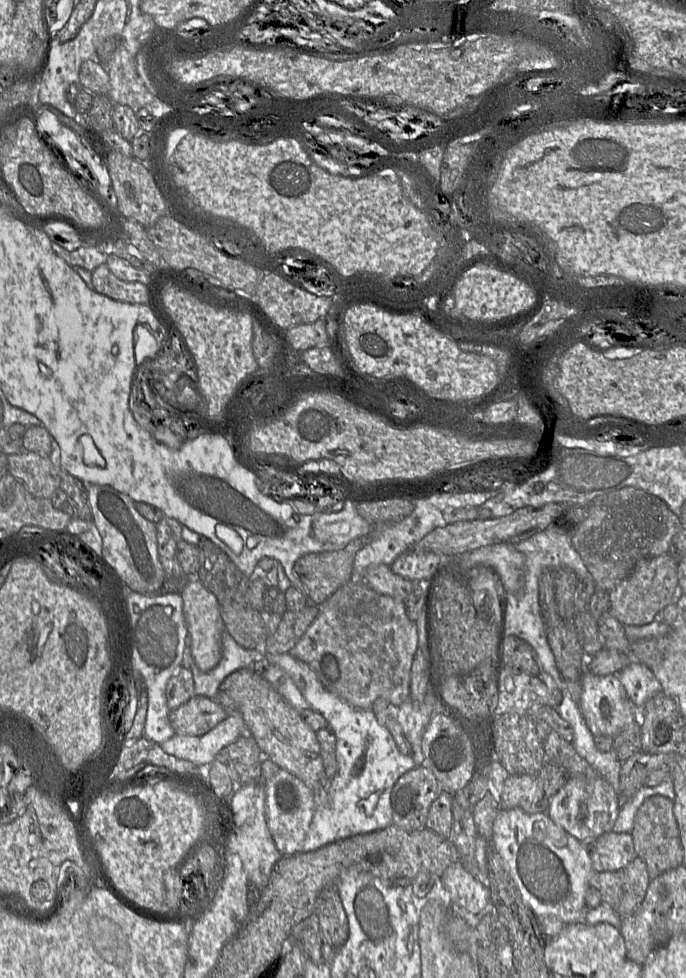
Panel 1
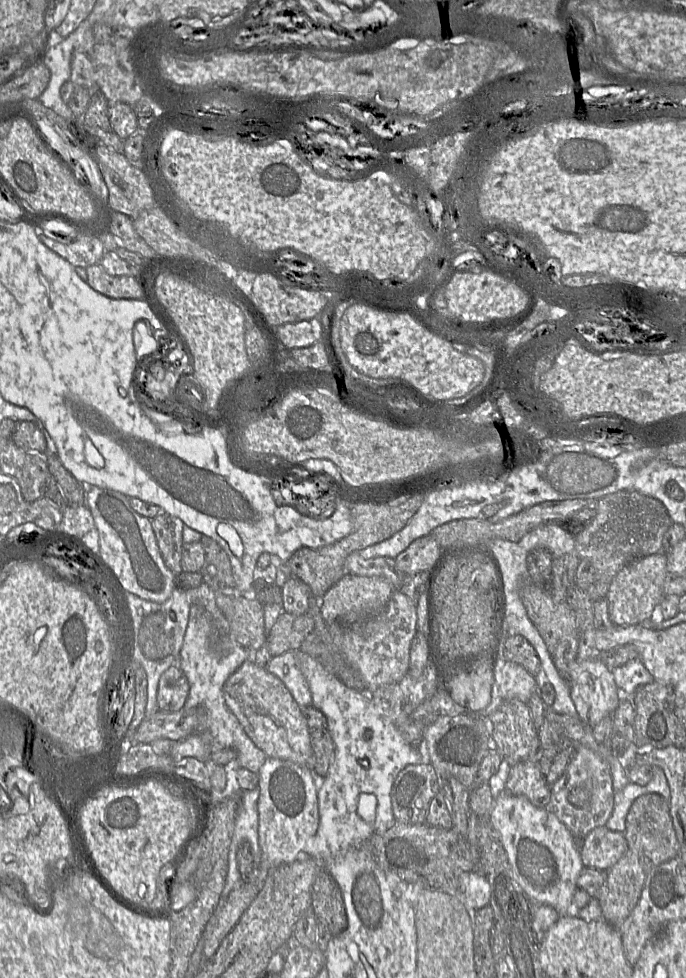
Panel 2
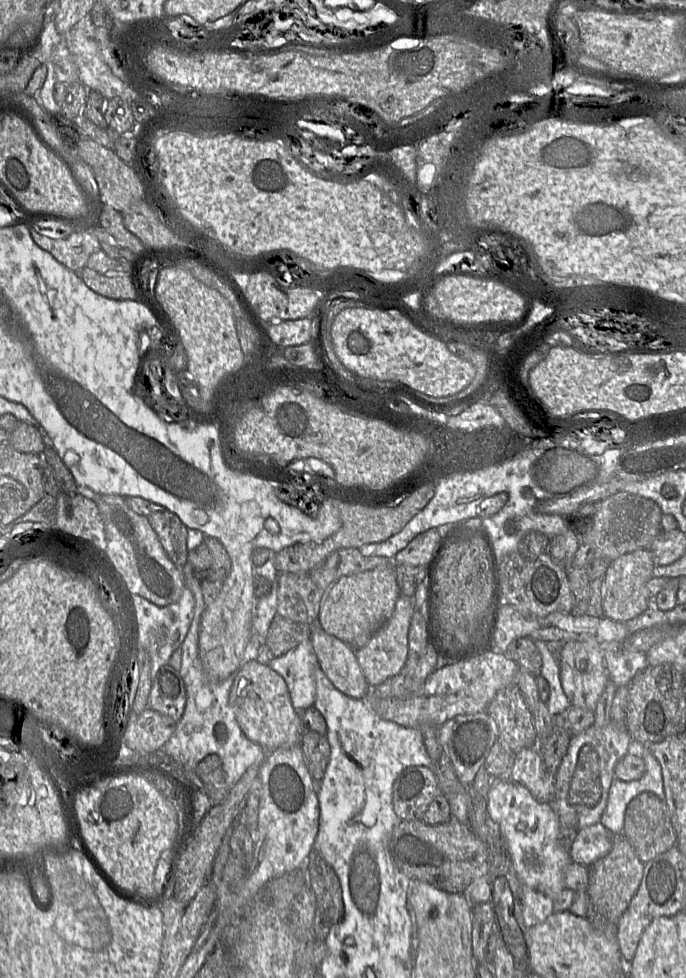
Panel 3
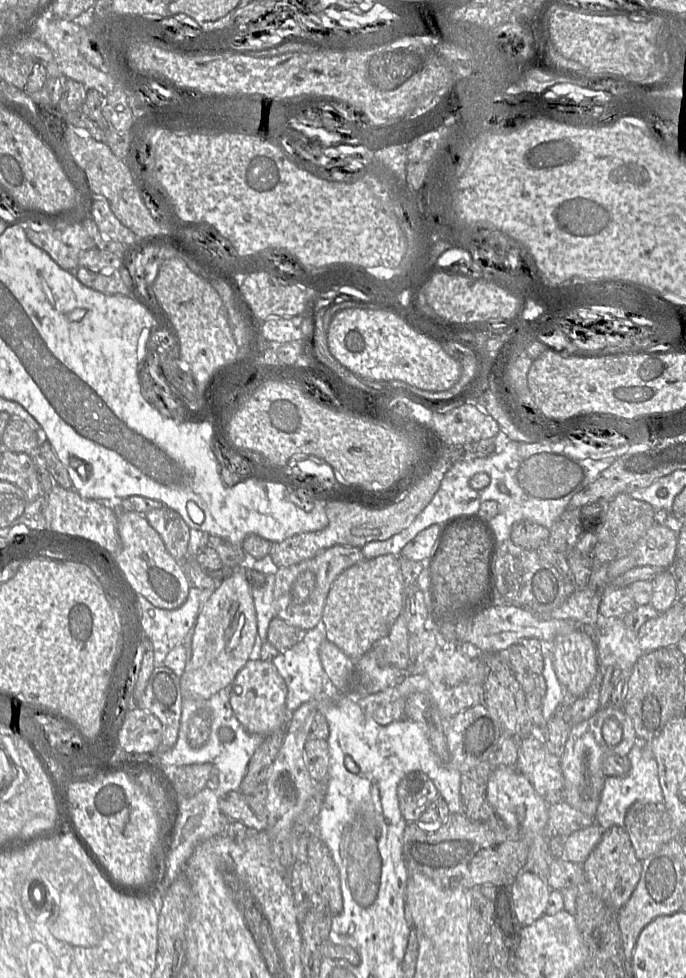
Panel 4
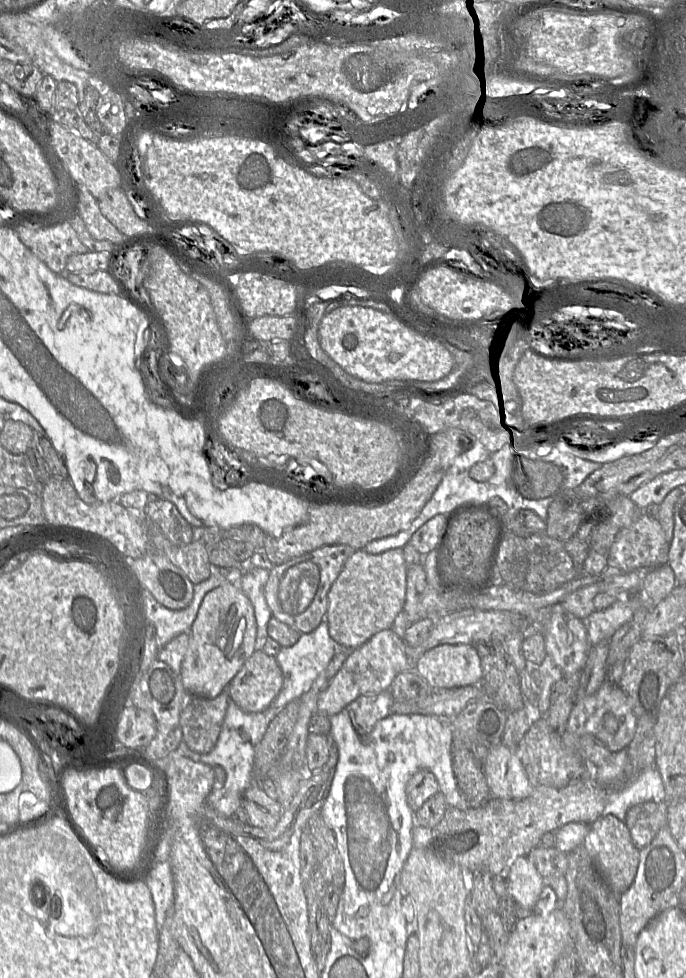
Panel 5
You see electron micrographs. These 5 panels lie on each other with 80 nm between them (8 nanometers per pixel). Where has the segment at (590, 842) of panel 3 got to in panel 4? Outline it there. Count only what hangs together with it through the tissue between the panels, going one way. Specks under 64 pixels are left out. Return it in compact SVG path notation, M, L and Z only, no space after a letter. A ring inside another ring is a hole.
M597 823L573 832L566 837L564 857L582 865L600 842L602 833L603 829Z

